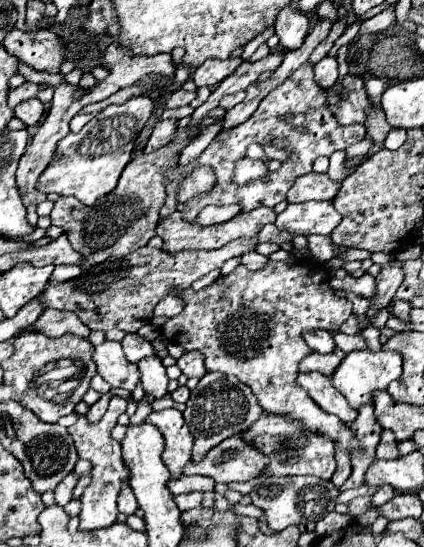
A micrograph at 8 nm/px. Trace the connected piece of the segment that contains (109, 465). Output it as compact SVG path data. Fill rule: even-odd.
M113 395L111 401L109 401L109 409L107 413L103 415L103 419L99 423L89 423L83 415L79 417L79 421L69 427L69 435L73 437L75 441L75 447L77 447L77 453L81 459L89 459L93 463L93 481L91 485L85 489L85 493L81 495L81 503L83 503L83 509L81 509L81 523L79 523L79 531L95 531L95 529L101 529L101 527L109 527L117 521L117 495L119 495L119 489L121 489L121 483L129 479L129 471L123 463L123 457L121 457L121 445L117 441L111 439L111 429L118 423L118 417L121 413L125 413L125 407L127 407L127 399L125 397L119 397L119 395Z

